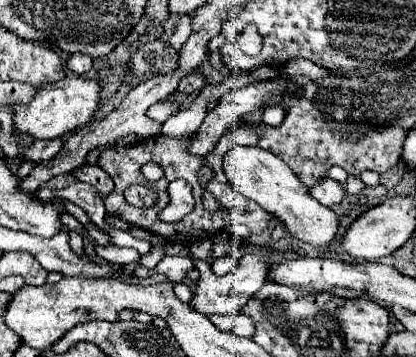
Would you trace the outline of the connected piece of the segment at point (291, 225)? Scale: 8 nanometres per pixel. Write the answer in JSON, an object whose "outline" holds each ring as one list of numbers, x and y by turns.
{"outline":[[236,146,224,156,224,170,232,186,240,194,260,204,272,216,280,218,294,238,322,250,326,250,326,246,334,240,340,224,338,214,312,198,308,186,302,184,298,176,278,156,272,156,270,152,256,146]]}

